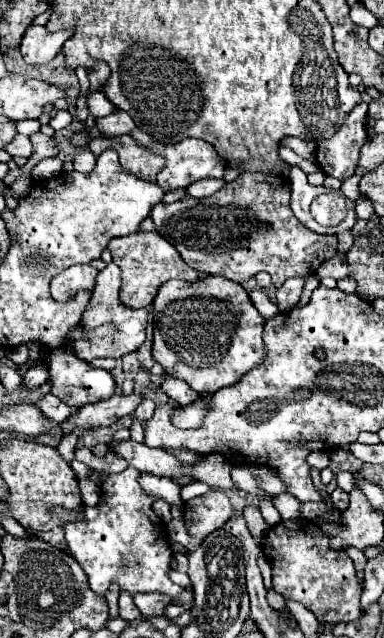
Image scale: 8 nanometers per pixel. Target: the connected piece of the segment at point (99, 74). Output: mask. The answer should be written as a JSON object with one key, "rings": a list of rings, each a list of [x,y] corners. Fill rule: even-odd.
{"rings":[[[98,60],[92,68],[88,68],[88,80],[90,80],[90,88],[86,90],[86,96],[92,92],[98,92],[104,88],[104,84],[110,78],[110,68],[104,60]]]}

